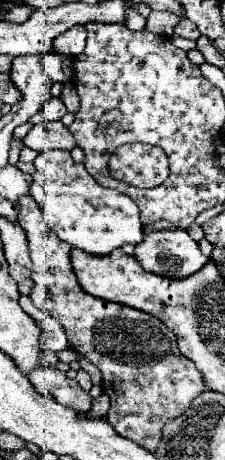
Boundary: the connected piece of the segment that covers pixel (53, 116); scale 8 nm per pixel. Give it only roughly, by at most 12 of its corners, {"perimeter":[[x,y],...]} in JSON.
{"perimeter":[[50,98],[42,110],[46,120],[60,120],[66,108],[60,98]]}

